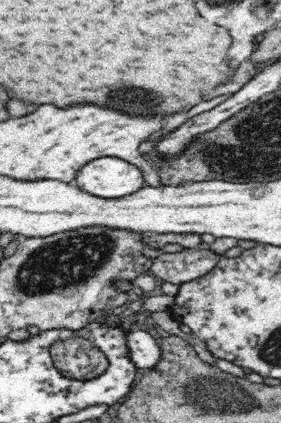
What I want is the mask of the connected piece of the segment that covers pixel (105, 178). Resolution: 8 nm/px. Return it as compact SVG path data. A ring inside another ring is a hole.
M113 157L90 161L75 174L73 183L91 195L104 198L123 197L146 185L137 166Z

